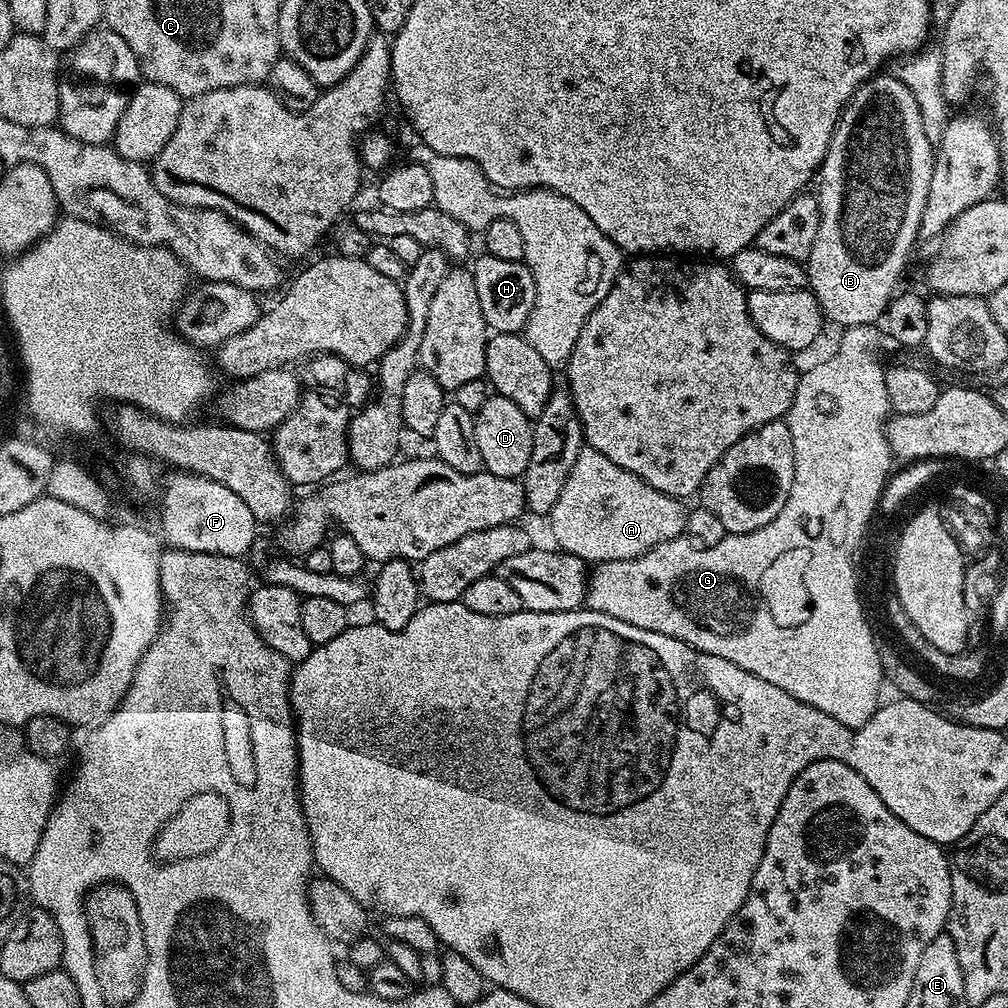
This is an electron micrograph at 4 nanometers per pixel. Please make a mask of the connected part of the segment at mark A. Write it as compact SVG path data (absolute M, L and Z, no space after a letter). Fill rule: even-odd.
M584 447L578 454L562 495L550 513L552 536L563 551L593 565L644 556L654 546L685 535L689 509L683 499L654 490L642 478L622 470L606 454Z

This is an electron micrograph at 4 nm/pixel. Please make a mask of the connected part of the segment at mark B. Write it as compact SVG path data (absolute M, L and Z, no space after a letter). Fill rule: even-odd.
M877 74L871 80L866 81L850 99L848 105L842 110L842 114L836 123L834 134L830 138L830 146L826 150L824 163L820 165L818 184L820 180L820 221L818 222L818 238L814 238L814 250L810 250L810 258L806 262L808 274L807 287L818 298L818 306L823 310L825 317L841 329L862 326L863 324L876 324L888 309L888 304L898 291L896 283L908 264L908 255L912 252L916 240L920 236L920 223L922 222L922 210L926 210L926 194L930 194L930 178L932 177L932 162L934 159L934 146L927 141L926 133L922 128L922 117L918 110L917 99L910 92L908 86L895 74Z

